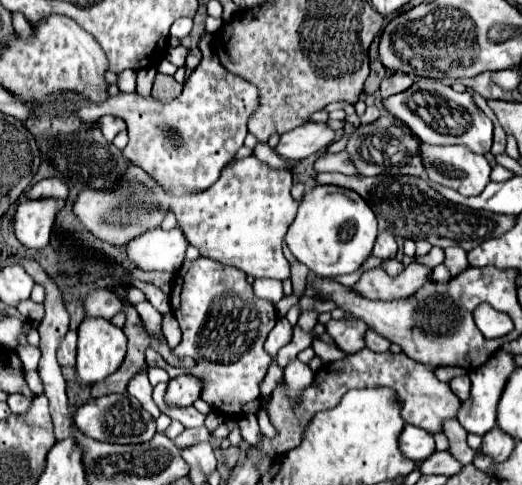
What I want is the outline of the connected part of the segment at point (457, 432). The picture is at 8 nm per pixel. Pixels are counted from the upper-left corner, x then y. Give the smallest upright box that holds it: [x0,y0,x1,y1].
[443,419,477,465]

